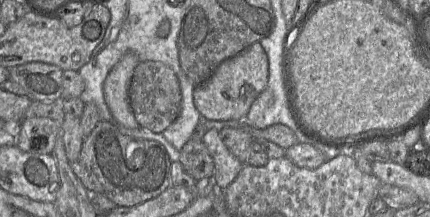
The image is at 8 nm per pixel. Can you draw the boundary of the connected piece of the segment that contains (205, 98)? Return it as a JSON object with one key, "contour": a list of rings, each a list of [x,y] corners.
{"contour":[[[256,42],[224,60],[207,81],[194,88],[194,105],[202,119],[244,121],[253,102],[265,90],[268,76],[268,56],[261,44]]]}

